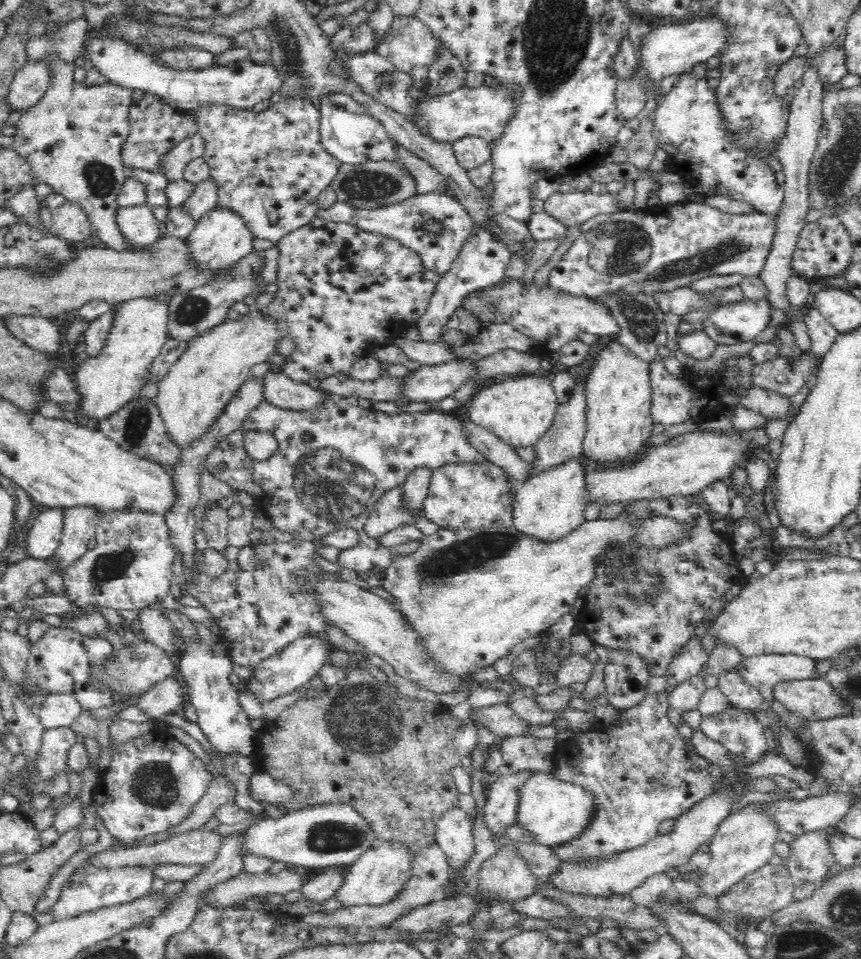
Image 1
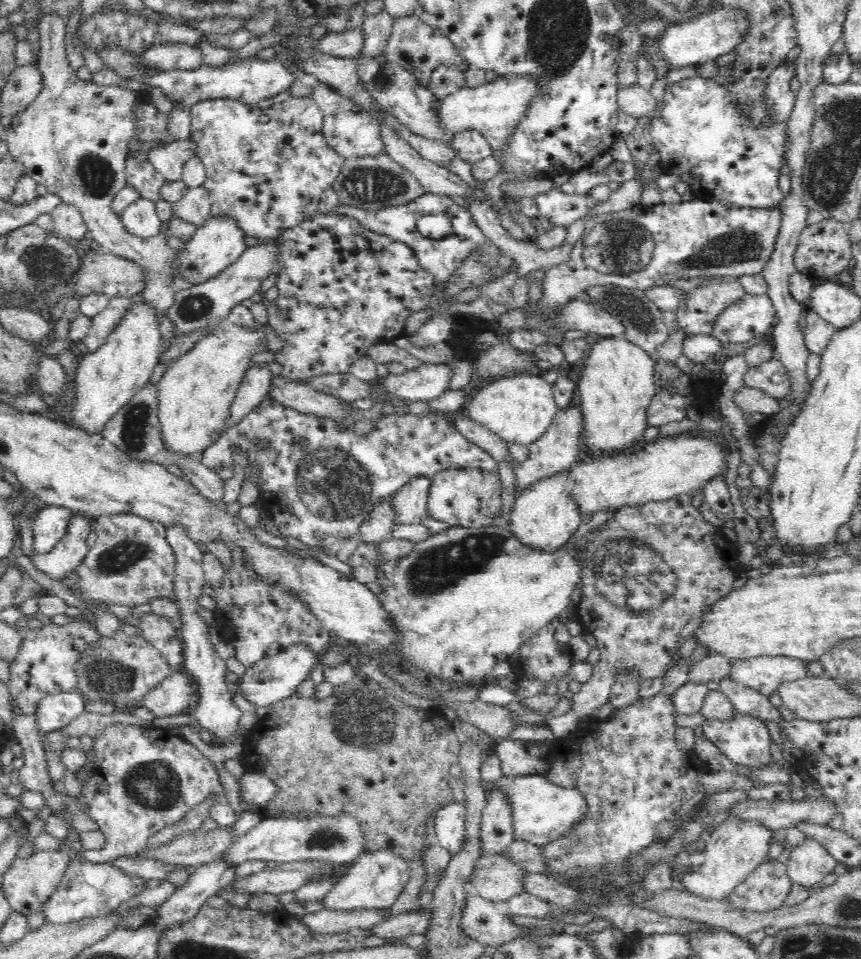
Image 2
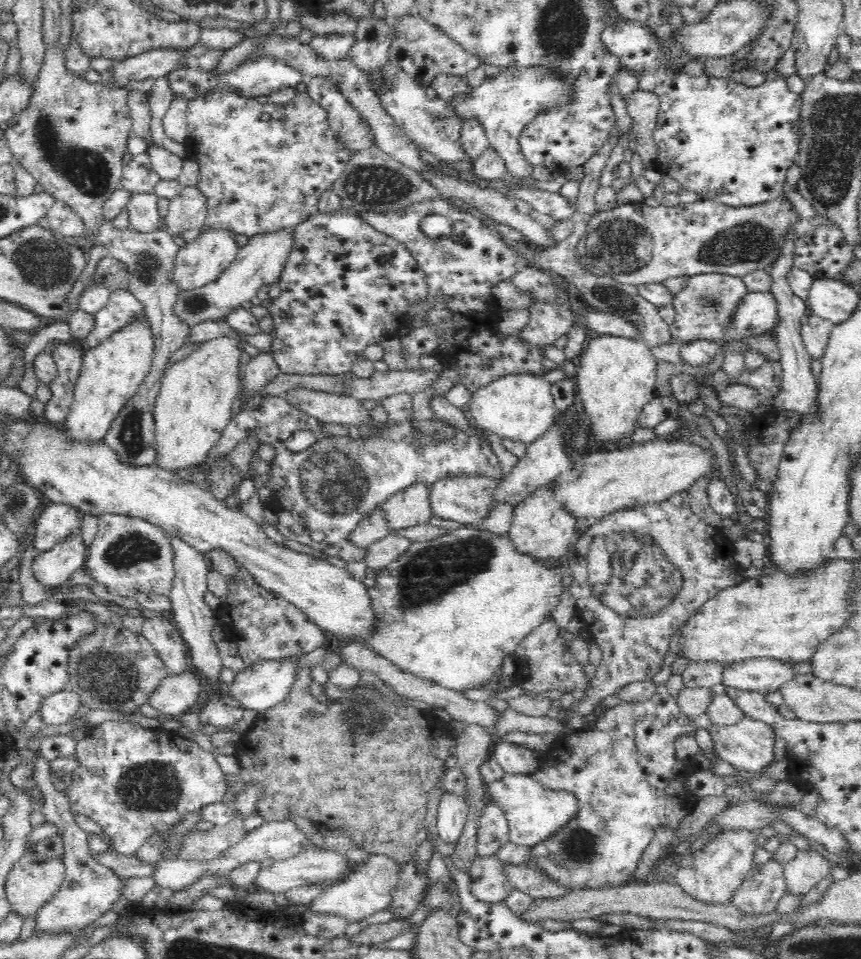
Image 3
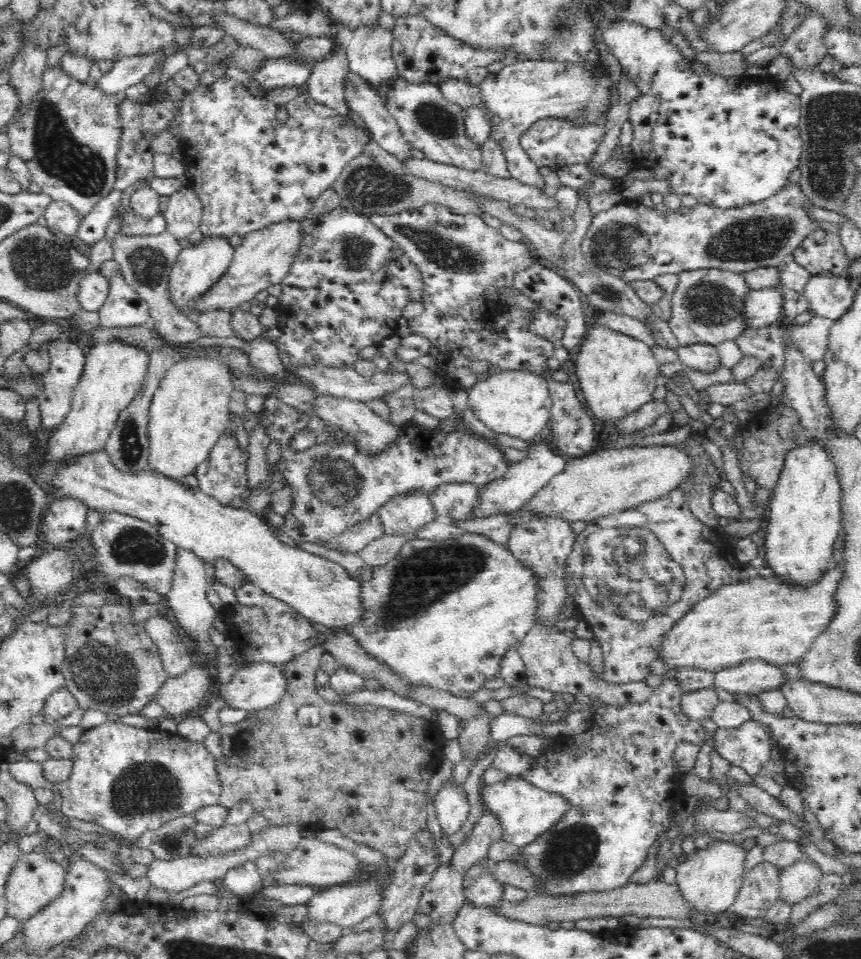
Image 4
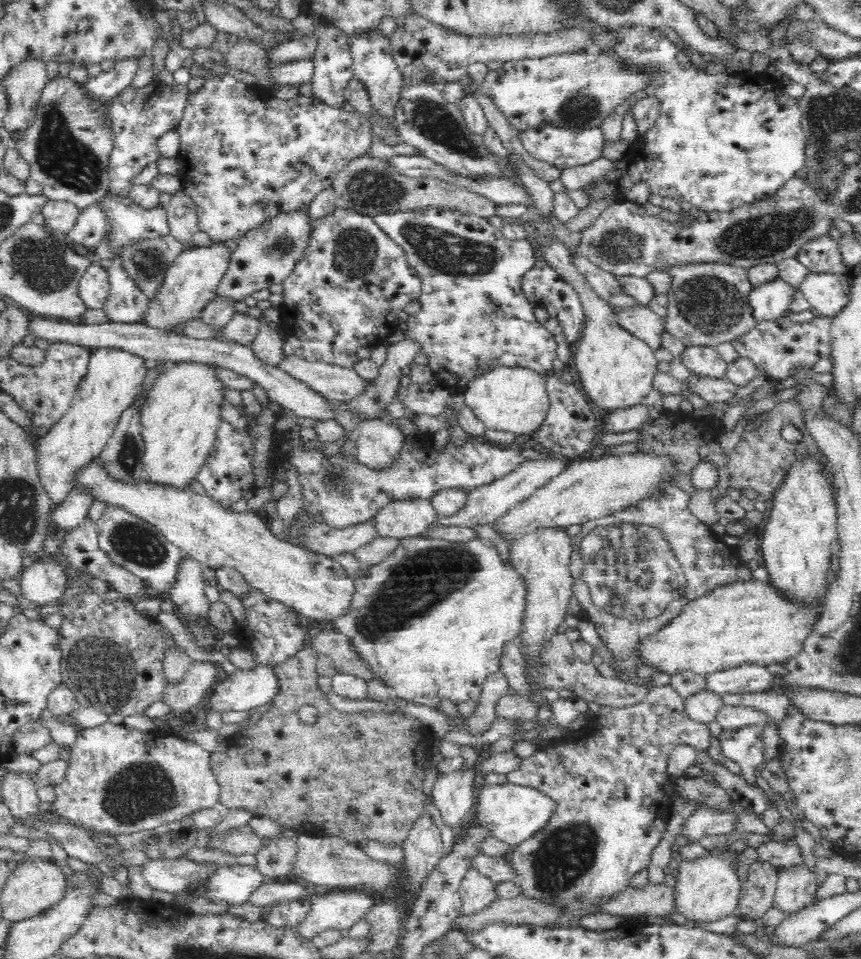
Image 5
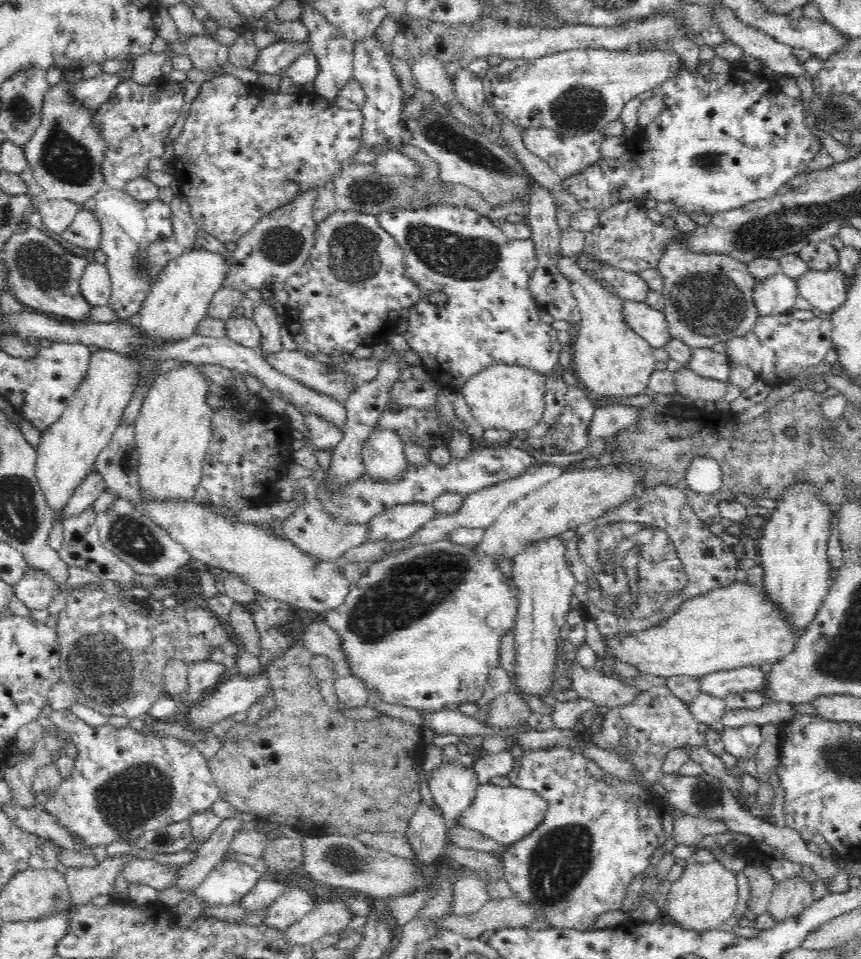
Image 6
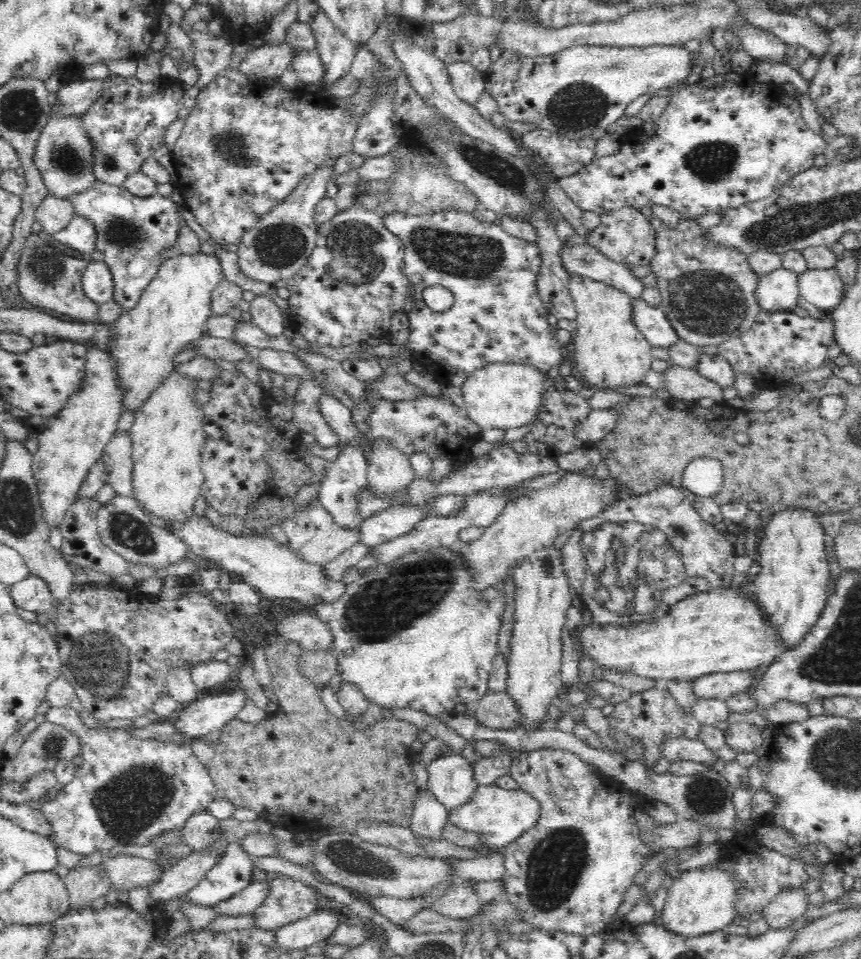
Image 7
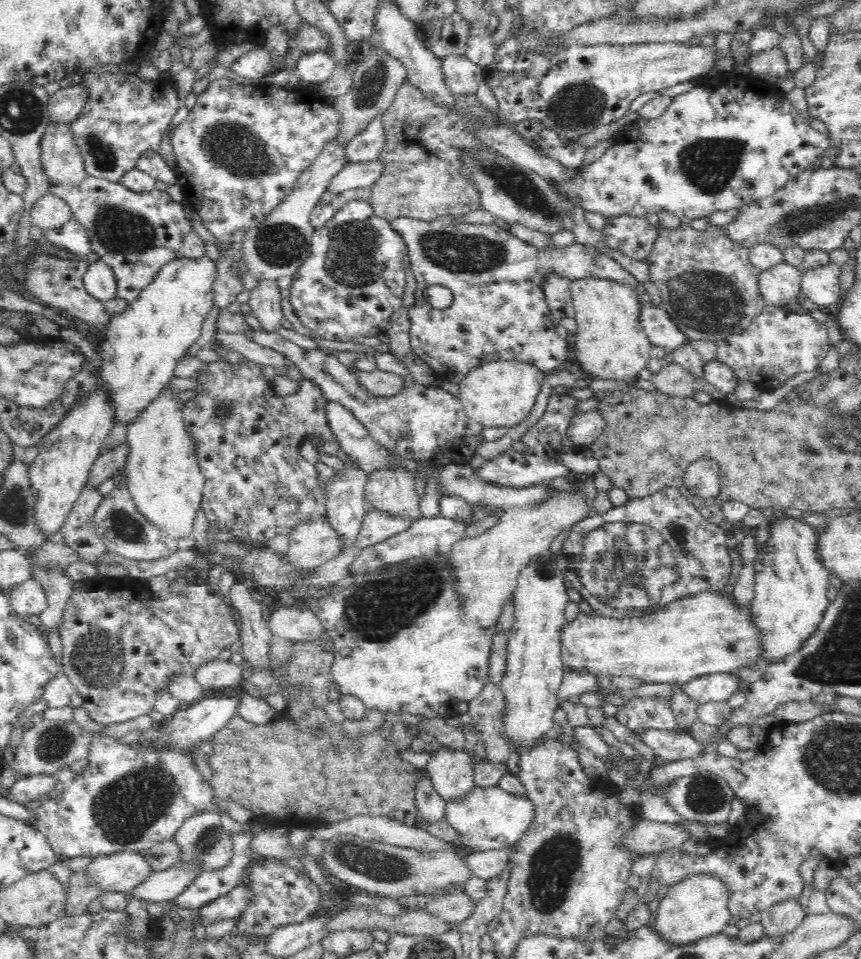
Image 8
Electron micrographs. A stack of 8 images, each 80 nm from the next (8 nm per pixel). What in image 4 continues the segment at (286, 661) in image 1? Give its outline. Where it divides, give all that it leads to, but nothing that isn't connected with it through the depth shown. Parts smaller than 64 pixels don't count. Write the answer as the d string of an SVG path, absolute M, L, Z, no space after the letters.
M269 662L237 668L230 681L218 688L220 700L226 707L256 712L276 704L284 691L282 666Z

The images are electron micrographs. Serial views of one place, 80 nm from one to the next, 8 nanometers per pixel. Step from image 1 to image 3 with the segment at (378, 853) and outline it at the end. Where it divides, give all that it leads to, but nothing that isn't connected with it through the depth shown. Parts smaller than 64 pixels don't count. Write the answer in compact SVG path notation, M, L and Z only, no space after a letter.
M373 854L372 858L353 868L344 879L325 885L323 891L310 902L310 910L320 916L337 916L347 924L360 923L364 918L386 910L392 898L392 889L397 883L400 864L382 854Z

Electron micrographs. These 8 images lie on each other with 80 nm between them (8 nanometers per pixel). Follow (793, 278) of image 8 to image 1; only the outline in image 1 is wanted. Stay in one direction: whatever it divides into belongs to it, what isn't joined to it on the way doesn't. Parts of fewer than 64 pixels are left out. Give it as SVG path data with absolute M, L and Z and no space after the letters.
M743 297L738 302L733 302L723 307L718 307L710 314L710 318L706 320L704 332L716 341L718 345L740 344L740 342L750 342L754 340L762 330L768 328L772 316L771 302L764 298L752 300Z

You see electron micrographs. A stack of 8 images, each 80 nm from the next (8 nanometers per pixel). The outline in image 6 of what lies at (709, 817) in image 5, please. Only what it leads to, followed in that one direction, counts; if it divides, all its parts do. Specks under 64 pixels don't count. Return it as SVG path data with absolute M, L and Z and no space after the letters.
M684 815L674 821L671 837L678 846L694 846L699 845L709 834L726 831L726 825L718 820Z

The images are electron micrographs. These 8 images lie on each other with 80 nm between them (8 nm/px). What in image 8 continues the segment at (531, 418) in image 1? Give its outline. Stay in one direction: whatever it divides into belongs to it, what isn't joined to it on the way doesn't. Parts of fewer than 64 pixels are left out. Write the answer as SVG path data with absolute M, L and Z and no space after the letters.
M493 360L470 369L457 384L457 396L462 401L463 410L485 427L514 427L530 414L536 402L545 372L527 362L515 360Z

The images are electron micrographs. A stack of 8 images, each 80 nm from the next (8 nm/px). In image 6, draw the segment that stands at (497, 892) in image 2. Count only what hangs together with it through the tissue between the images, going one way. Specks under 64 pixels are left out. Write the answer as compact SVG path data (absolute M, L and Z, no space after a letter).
M468 874L453 884L453 897L449 910L462 916L478 912L489 900L485 889L486 880Z

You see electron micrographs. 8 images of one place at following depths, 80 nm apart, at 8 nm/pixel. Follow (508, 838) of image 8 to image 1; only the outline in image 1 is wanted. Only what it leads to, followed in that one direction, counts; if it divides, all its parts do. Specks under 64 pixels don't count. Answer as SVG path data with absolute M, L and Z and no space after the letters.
M533 773L518 787L517 825L534 843L554 847L572 840L588 824L593 811L592 795L577 784L560 782L550 773Z

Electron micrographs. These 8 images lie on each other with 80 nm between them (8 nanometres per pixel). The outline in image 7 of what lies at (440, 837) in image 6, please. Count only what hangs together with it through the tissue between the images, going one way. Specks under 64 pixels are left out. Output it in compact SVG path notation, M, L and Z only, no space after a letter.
M418 789L413 803L410 829L420 837L440 838L444 824L449 821L446 805L442 804L429 789Z

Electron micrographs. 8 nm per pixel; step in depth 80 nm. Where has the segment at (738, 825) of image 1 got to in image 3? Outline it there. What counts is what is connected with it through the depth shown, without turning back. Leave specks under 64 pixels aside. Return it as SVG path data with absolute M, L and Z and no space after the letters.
M740 830L724 833L721 831L714 837L708 837L707 843L692 853L690 866L678 866L672 870L677 883L688 896L704 904L730 904L734 893L740 888L747 872L754 866L754 854L758 846L759 834L755 831Z

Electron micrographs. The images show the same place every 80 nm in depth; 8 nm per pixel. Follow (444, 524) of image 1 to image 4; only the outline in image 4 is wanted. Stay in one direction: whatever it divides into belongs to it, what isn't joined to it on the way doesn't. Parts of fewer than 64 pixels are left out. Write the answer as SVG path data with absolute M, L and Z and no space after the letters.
M448 484L439 487L432 495L430 495L435 512L440 519L466 521L468 514L472 514L472 510L474 510L474 506L476 506L480 488L484 487L478 487L478 485L472 484Z

